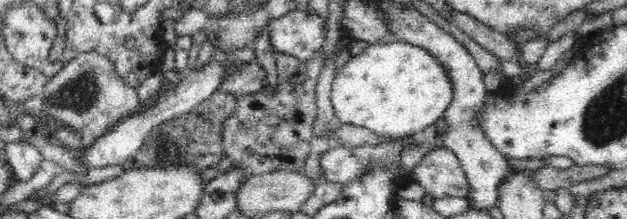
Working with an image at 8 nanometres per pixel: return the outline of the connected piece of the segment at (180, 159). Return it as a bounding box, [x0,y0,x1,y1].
[122,91,237,173]

